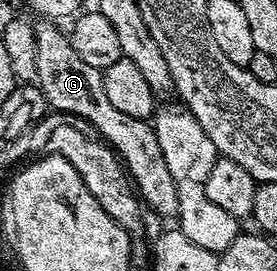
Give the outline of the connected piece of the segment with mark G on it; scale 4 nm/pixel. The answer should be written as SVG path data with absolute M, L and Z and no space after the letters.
M41 20L33 27L37 41L36 85L45 94L45 101L54 111L62 114L74 114L91 124L95 124L98 135L115 151L123 163L142 203L149 206L161 218L177 218L179 208L179 192L175 190L175 180L167 168L167 160L163 156L163 148L159 148L159 140L155 136L152 125L146 119L126 116L114 108L111 100L107 100L107 91L103 89L103 76L100 70L91 68L75 52L69 42L69 35L56 22Z

